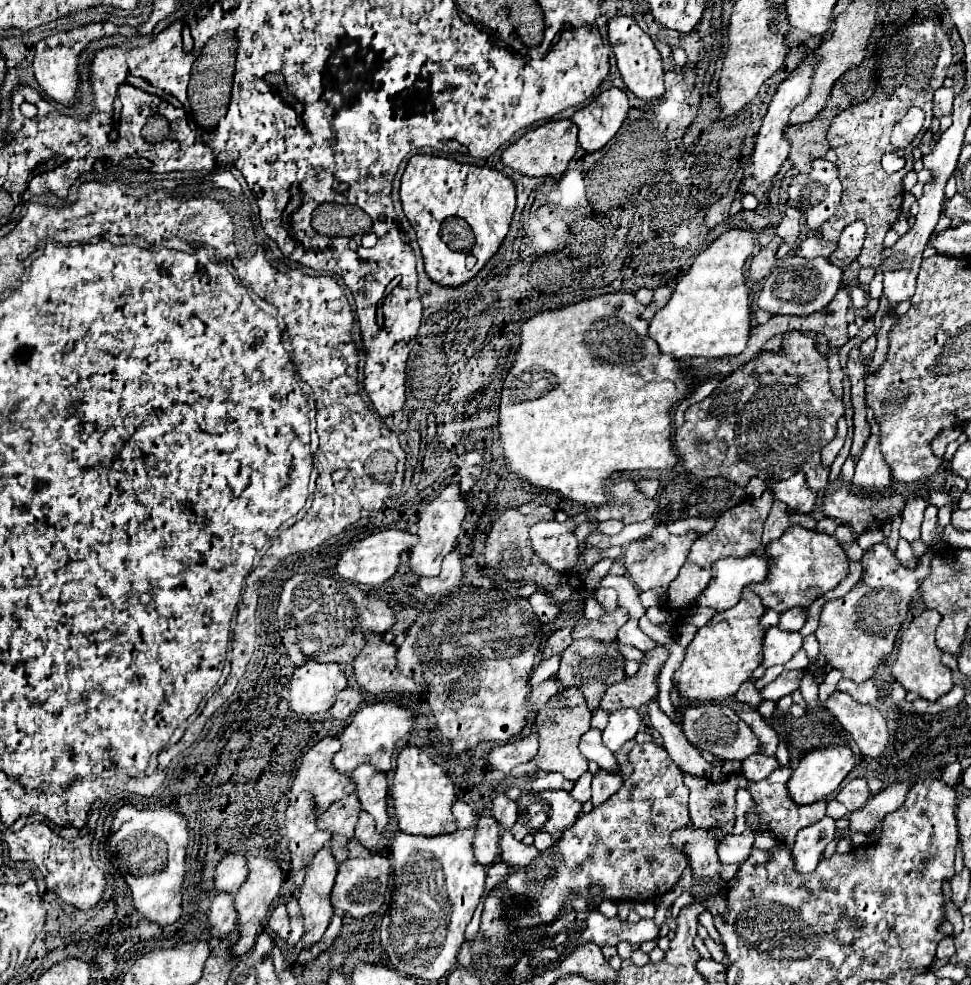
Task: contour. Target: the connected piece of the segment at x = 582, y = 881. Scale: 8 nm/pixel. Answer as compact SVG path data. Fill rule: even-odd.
M644 743L636 745L630 751L630 763L634 765L634 773L622 783L620 791L614 793L606 803L600 807L594 807L590 813L582 815L570 829L566 829L558 841L558 853L544 851L540 861L534 861L532 865L514 871L506 879L506 889L514 897L522 897L530 903L530 917L538 925L550 923L560 909L568 903L570 895L576 891L582 897L588 897L590 883L598 883L604 891L606 899L612 901L644 901L644 899L656 899L664 893L668 893L676 881L680 879L684 867L688 865L686 855L680 849L674 849L670 843L672 831L684 827L690 823L688 815L688 787L682 781L682 771L676 767L676 763L668 757L666 749L662 749L656 743ZM548 857L556 859L556 873L550 875L546 871Z

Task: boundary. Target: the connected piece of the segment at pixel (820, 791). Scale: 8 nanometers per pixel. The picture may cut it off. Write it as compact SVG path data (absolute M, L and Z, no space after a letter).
M830 747L830 749L816 749L816 751L806 753L800 759L798 767L794 769L792 779L788 781L790 797L798 805L810 805L810 803L830 797L838 789L838 785L844 781L844 777L852 771L854 763L856 763L856 757L850 747Z

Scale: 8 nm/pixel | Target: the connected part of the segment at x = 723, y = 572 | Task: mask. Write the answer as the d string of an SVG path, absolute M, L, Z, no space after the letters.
M766 555L750 557L726 557L718 559L712 567L712 579L694 603L698 607L710 607L716 613L734 607L740 601L742 589L750 583L762 583L768 575L770 559Z

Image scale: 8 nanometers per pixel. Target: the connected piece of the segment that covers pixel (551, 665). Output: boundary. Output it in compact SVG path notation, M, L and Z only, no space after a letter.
M558 655L552 657L552 659L542 659L542 661L538 663L538 667L536 667L532 679L530 679L530 685L536 687L536 685L544 683L546 679L554 677L556 671L558 671L558 667L560 667L560 657L558 657Z

